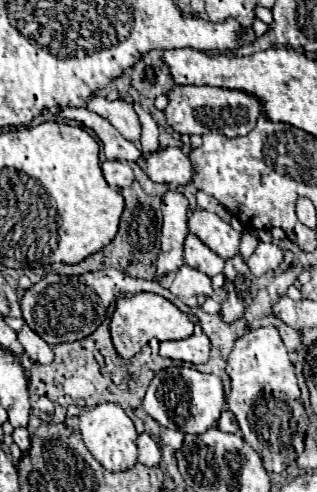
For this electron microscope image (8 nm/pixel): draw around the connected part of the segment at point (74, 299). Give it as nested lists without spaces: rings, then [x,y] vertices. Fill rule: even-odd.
[[[106,268],[82,276],[58,276],[58,274],[46,274],[40,282],[36,282],[32,288],[26,290],[22,298],[22,318],[26,324],[50,346],[64,344],[64,342],[74,342],[90,336],[102,322],[102,316],[98,310],[106,310],[106,306],[112,302],[116,294],[136,294],[136,292],[156,292],[176,304],[194,324],[200,324],[198,316],[184,304],[180,302],[168,288],[164,288],[156,280],[134,280],[126,276],[124,272],[116,268]],[[98,304],[98,310],[96,310]]]

